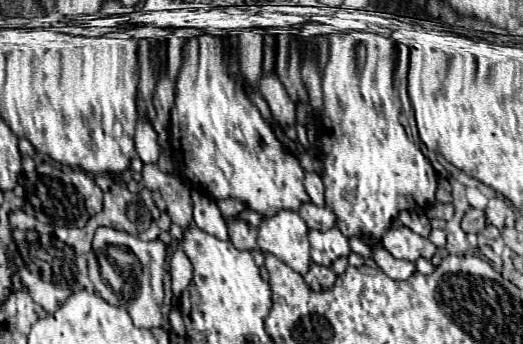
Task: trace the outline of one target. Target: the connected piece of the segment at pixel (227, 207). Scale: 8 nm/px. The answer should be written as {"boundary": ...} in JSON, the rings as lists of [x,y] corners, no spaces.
{"boundary":[[[229,198],[229,200],[225,200],[225,202],[219,202],[219,210],[221,210],[221,214],[223,214],[225,218],[229,218],[229,216],[241,214],[241,212],[245,210],[245,204],[239,202],[239,200],[235,200],[235,198]]]}

